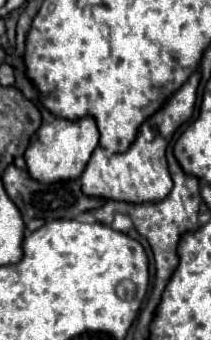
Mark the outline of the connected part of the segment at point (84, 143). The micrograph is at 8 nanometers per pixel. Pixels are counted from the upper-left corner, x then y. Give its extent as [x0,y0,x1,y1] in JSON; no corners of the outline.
[24,117,98,183]

